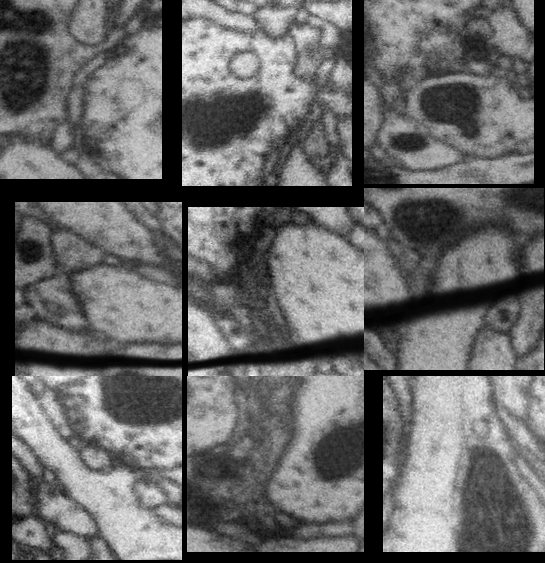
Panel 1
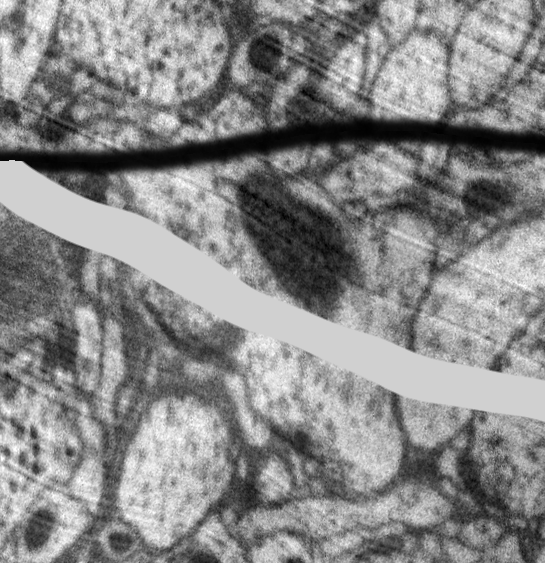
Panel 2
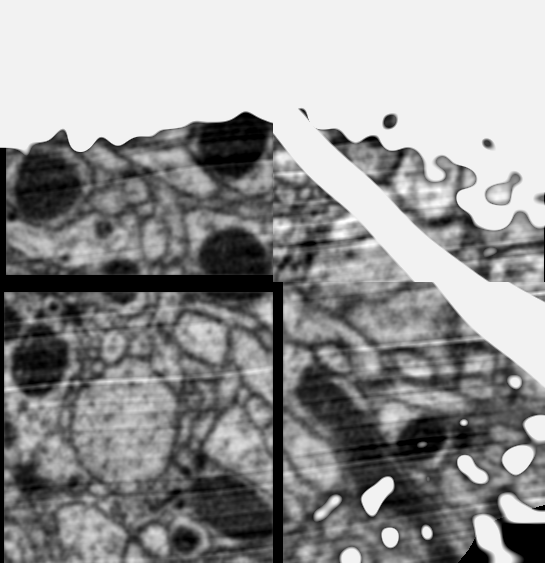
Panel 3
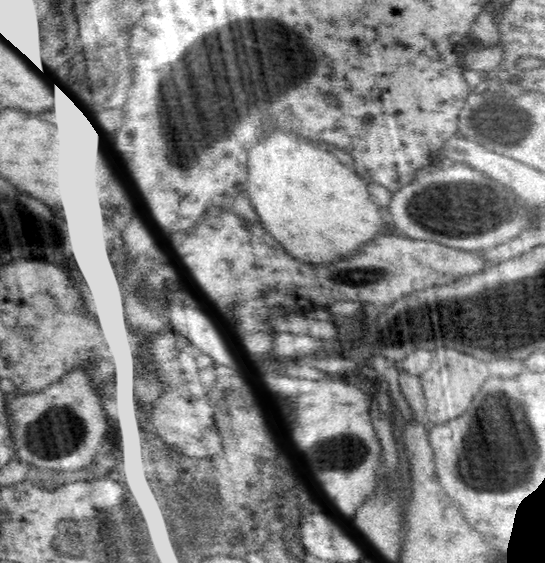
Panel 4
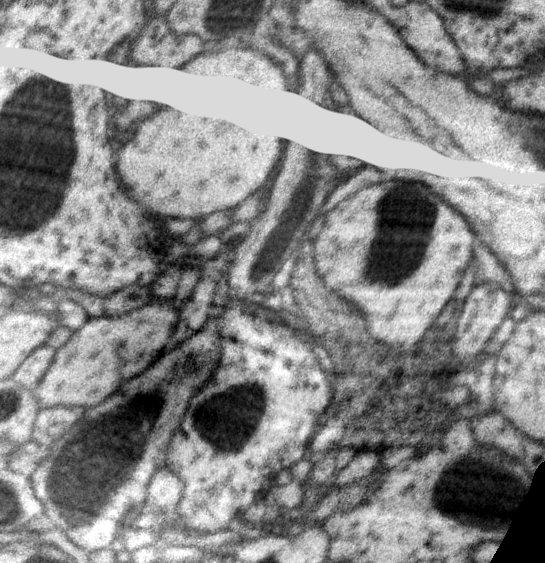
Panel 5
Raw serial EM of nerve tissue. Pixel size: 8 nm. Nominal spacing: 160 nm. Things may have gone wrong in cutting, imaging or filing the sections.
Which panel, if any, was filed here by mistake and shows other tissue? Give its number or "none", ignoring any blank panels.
3

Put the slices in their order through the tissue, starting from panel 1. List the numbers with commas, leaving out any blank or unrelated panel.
1, 5, 4, 2

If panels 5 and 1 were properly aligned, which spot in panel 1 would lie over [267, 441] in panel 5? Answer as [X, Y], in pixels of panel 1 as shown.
[138, 425]

